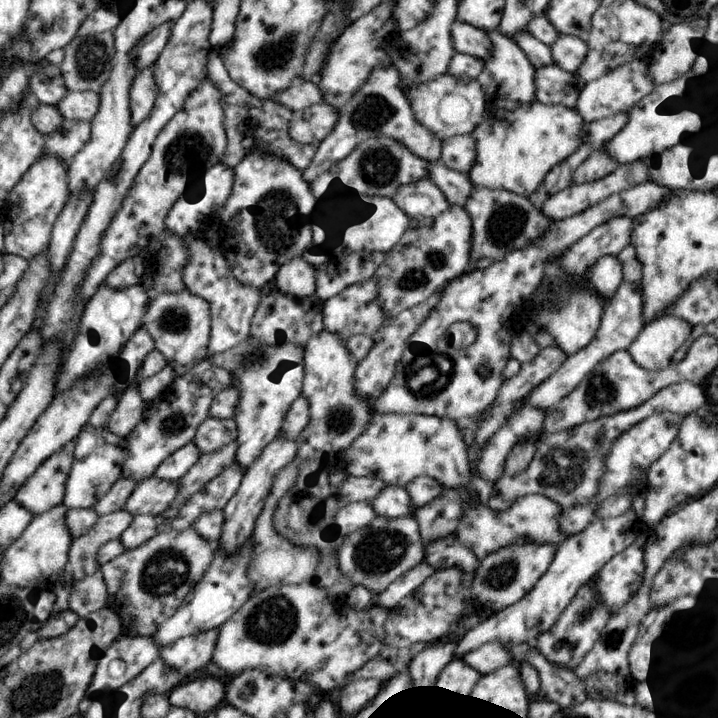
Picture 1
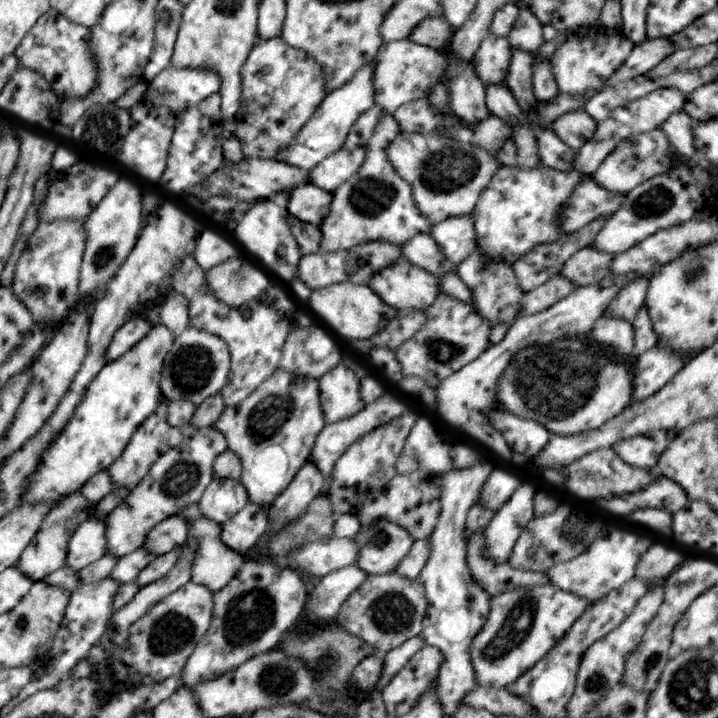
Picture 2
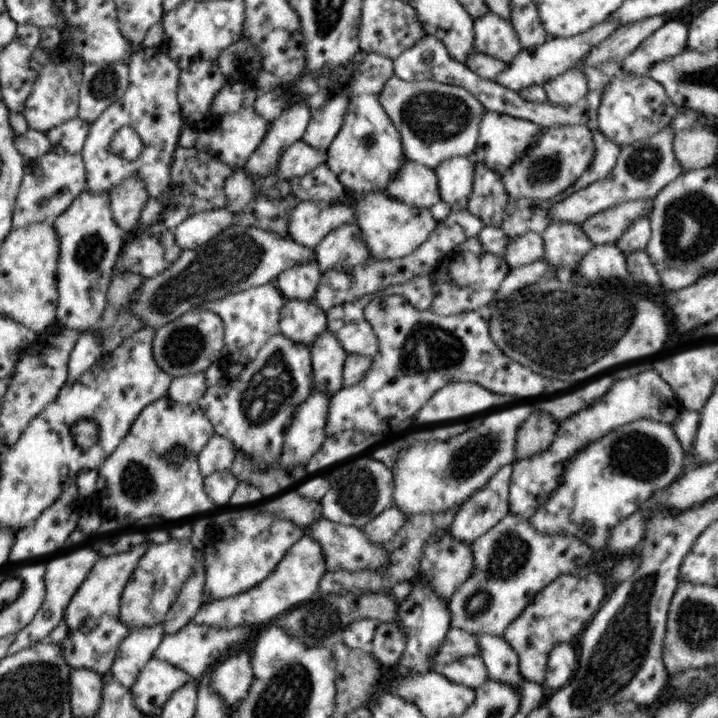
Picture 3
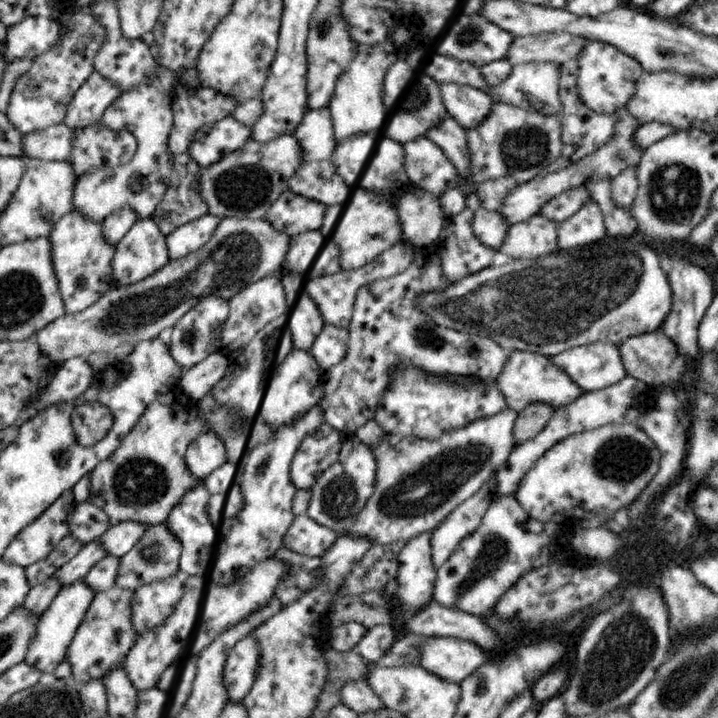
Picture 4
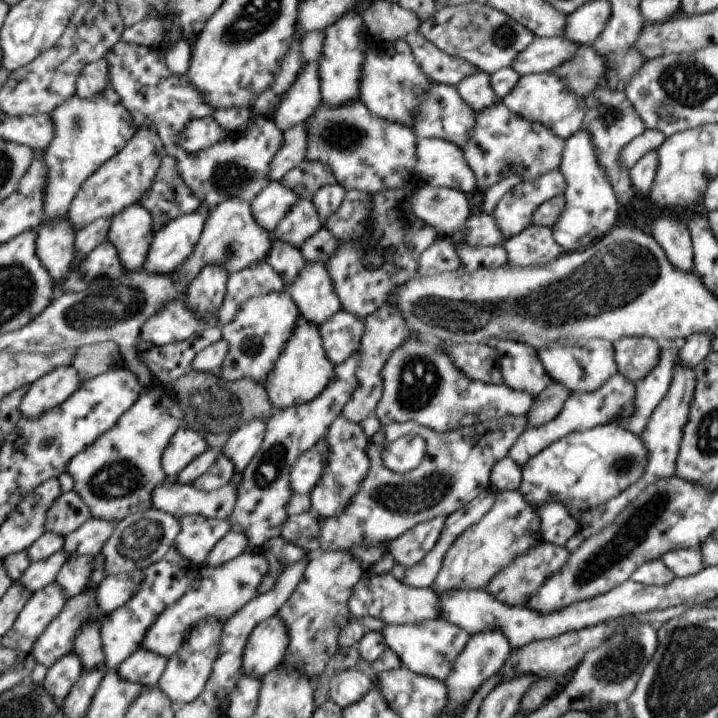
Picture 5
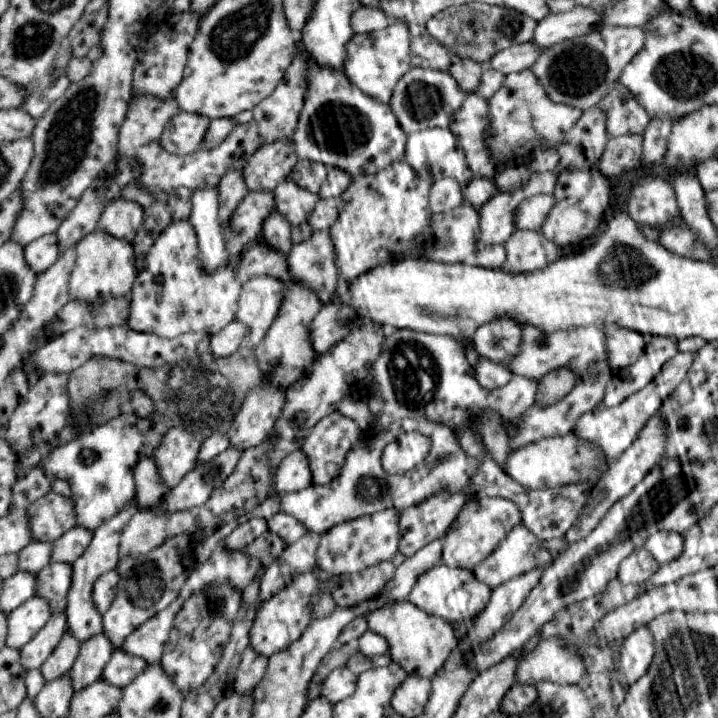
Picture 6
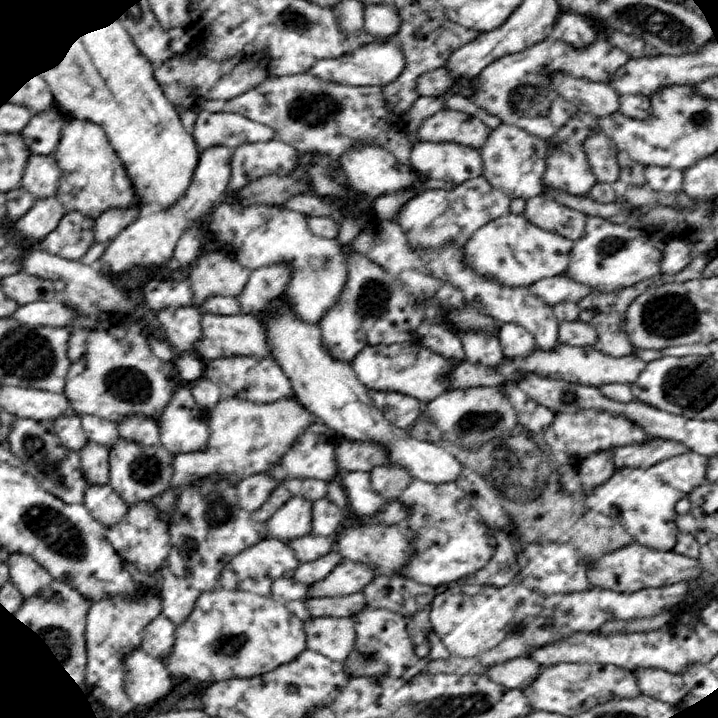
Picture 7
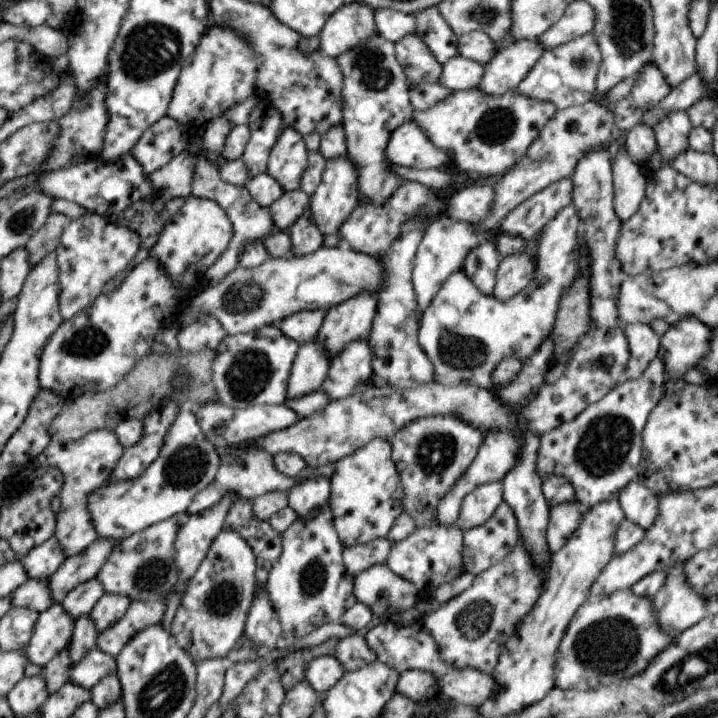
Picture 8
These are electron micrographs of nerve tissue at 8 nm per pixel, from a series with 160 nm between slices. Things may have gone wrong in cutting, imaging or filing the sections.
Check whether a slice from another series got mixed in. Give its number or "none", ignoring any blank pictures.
none

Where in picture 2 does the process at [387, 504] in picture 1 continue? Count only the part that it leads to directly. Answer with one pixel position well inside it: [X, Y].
[383, 547]

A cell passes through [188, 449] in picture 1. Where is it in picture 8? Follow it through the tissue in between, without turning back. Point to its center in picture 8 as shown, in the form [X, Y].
[46, 560]

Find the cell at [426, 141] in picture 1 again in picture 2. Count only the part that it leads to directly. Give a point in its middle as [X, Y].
[374, 204]

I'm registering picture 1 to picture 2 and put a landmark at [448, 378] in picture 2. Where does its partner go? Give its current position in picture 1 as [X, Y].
[444, 282]

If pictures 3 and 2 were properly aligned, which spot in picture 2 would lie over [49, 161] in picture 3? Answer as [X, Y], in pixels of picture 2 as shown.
[66, 170]

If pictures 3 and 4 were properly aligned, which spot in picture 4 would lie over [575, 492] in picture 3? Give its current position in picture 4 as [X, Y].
[574, 497]

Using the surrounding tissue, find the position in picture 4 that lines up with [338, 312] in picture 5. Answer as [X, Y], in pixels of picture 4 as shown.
[324, 309]

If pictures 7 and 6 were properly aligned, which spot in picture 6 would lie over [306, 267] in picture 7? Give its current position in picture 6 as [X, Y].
[478, 343]

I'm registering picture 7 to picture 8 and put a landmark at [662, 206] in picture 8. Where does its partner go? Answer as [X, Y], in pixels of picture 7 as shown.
[85, 205]

